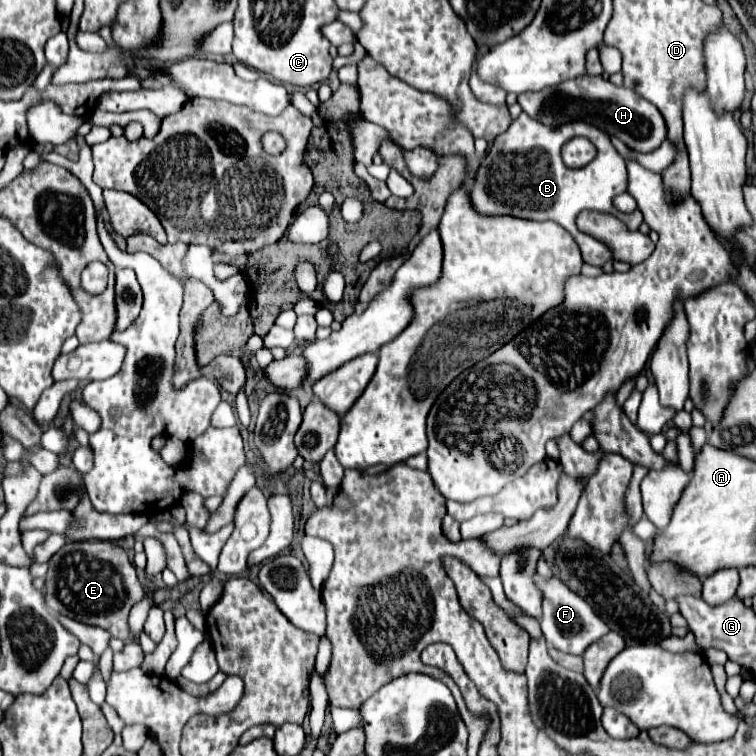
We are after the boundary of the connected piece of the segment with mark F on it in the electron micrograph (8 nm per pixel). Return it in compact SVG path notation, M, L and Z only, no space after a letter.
M537 575L537 583L541 583L541 591L545 595L541 629L543 629L547 643L551 643L555 649L559 649L563 653L583 653L589 647L589 643L601 639L601 635L605 635L605 633L609 633L609 627L593 613L593 609L585 603L585 599L581 599L577 593L573 593L565 583L561 583L555 577L551 581L543 581L539 575Z

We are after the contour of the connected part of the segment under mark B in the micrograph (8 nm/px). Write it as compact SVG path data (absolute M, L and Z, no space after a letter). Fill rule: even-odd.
M521 113L511 127L501 133L493 145L489 147L487 155L483 157L483 165L479 165L473 183L469 185L469 199L473 209L479 215L511 215L519 219L533 219L533 221L557 221L565 227L577 241L583 253L583 261L595 267L603 267L607 261L613 261L613 251L601 249L587 249L587 235L579 233L575 227L575 217L583 209L595 209L603 213L613 213L621 219L629 231L637 231L643 217L639 211L633 213L619 213L613 207L613 197L627 189L627 169L625 159L617 153L611 139L597 131L587 123L569 123L557 129L537 123L529 115ZM573 137L587 137L597 147L597 157L583 169L567 169L561 161L561 145Z

